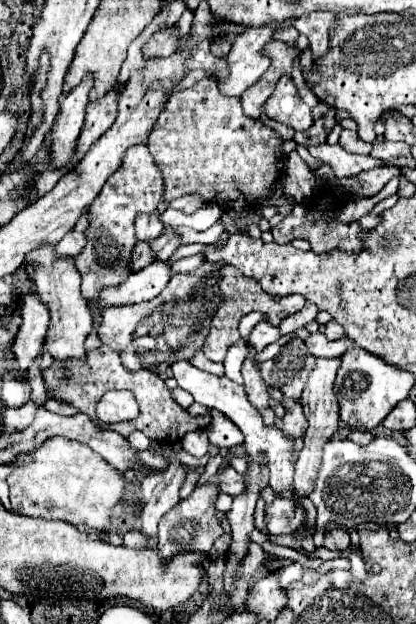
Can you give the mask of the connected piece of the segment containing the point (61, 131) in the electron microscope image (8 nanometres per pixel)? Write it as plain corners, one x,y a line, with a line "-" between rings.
90,75
82,79
82,83
70,91
66,97
60,97
60,111
56,117
56,123
48,135
52,143
52,163
54,165
68,165
72,159
72,153
76,149
76,141
84,123
86,115
86,103
90,93

